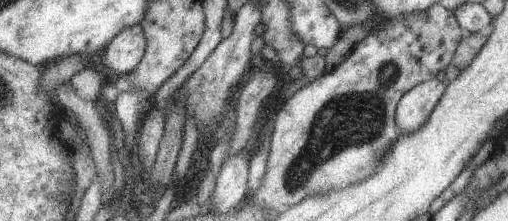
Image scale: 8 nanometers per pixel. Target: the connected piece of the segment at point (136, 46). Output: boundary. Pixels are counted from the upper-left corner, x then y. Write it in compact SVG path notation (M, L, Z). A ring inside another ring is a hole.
M139 23L122 28L102 50L98 60L103 68L113 70L113 77L128 73L137 66L144 53L145 37Z

